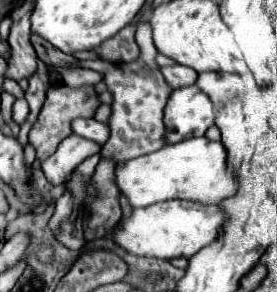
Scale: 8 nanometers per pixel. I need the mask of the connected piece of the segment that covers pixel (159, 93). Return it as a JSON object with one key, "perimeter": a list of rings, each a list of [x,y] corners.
{"perimeter":[[[142,23],[136,29],[136,43],[140,48],[140,56],[132,63],[108,63],[101,60],[81,60],[76,64],[76,68],[88,68],[100,71],[104,75],[104,83],[108,91],[112,93],[112,115],[108,119],[110,127],[110,139],[106,145],[102,145],[102,157],[112,157],[116,163],[158,151],[164,147],[164,123],[162,123],[162,113],[168,103],[168,97],[172,89],[164,81],[158,65],[154,63],[156,57],[156,47],[152,43],[152,31],[148,23]]]}

